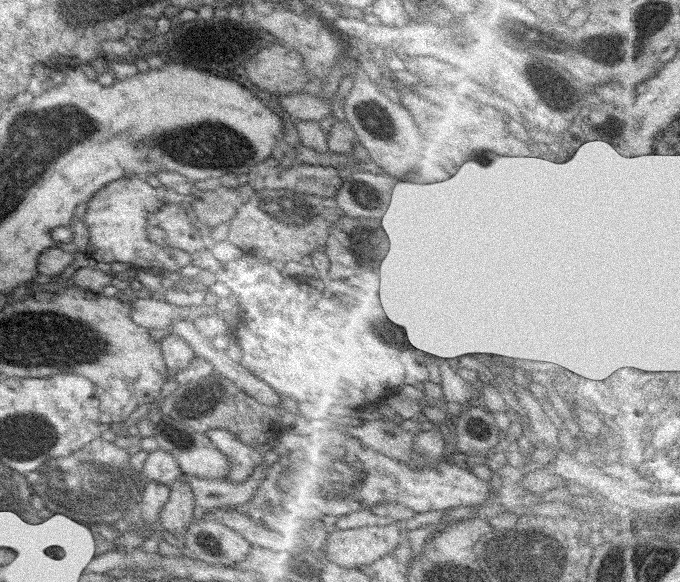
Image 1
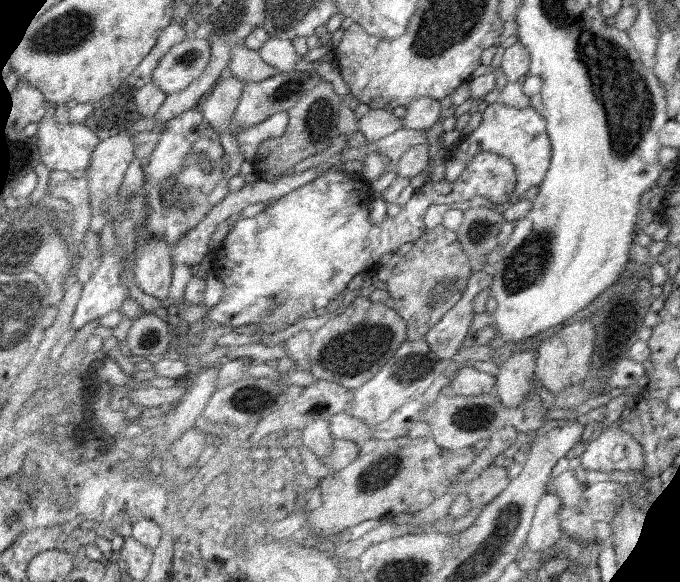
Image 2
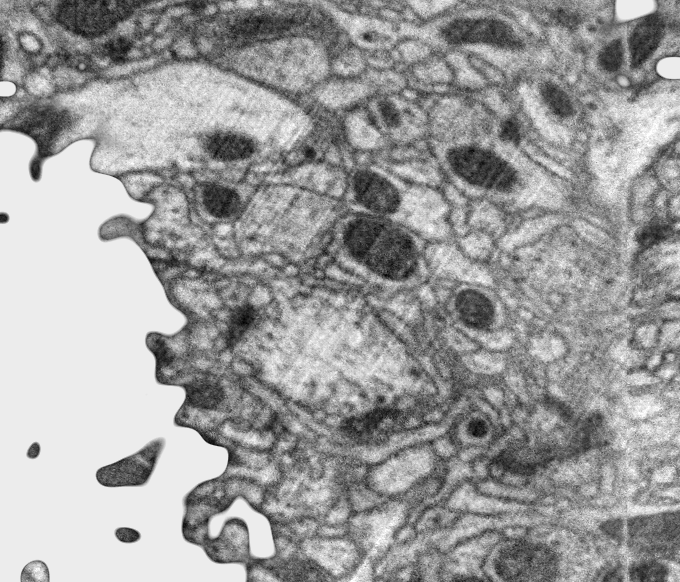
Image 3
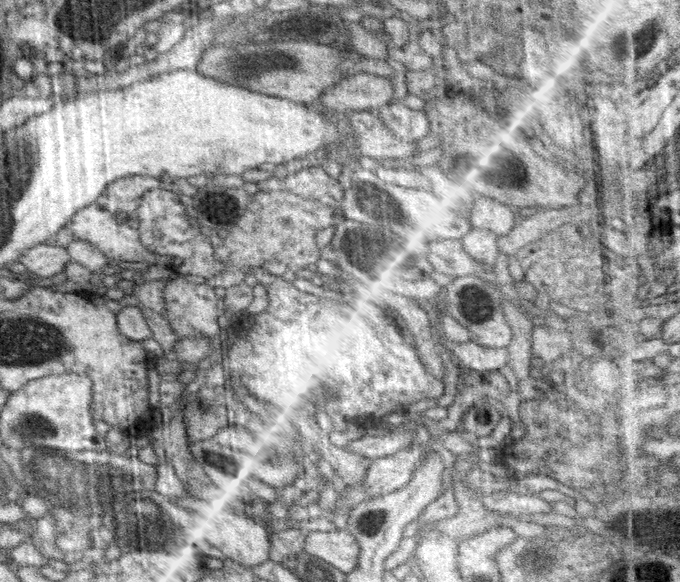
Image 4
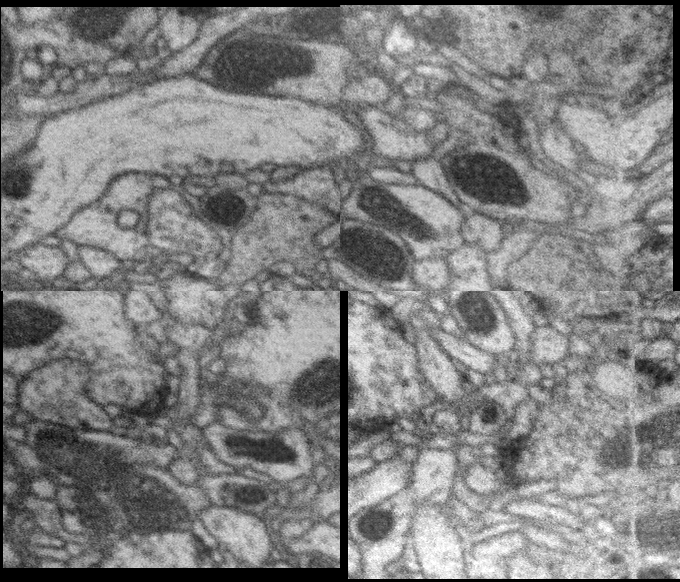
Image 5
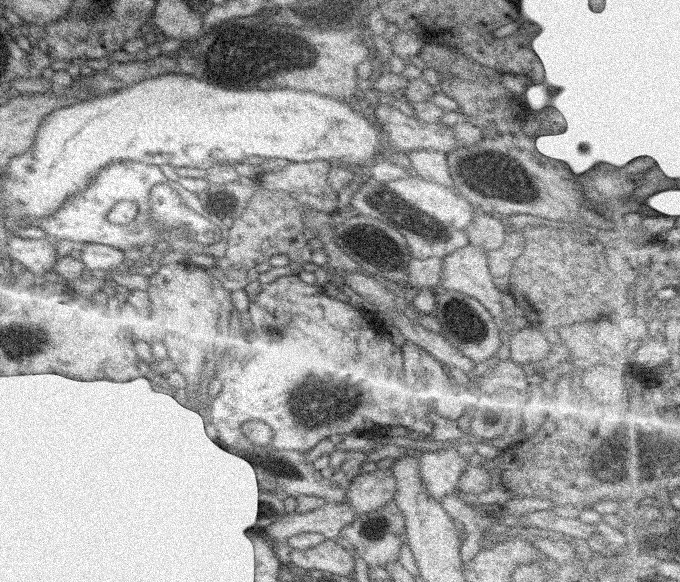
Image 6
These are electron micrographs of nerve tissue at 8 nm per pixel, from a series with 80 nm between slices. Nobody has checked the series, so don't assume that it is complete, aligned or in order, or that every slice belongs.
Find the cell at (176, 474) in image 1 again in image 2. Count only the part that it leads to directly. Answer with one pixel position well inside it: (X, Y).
(279, 52)

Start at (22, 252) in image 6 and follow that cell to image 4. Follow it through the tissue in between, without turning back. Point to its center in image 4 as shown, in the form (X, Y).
(45, 261)

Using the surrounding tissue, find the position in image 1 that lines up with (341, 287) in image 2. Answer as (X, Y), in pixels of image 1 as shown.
(334, 299)

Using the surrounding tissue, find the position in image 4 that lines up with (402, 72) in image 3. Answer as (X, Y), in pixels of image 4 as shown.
(397, 78)

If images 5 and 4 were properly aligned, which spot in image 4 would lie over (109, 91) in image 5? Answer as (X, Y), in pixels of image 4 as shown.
(104, 91)

